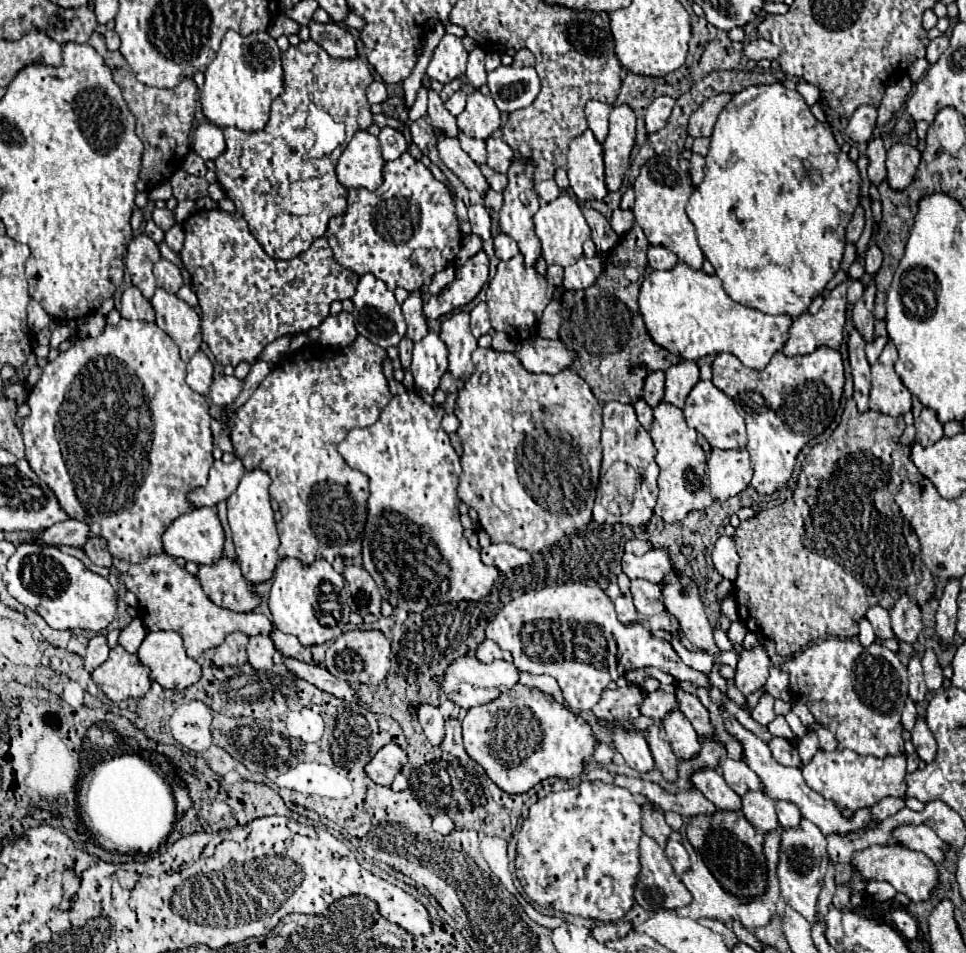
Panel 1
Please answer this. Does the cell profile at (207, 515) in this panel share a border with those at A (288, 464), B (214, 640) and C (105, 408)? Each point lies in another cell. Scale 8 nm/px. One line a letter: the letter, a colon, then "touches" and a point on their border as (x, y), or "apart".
A: apart
B: touches (169, 554)
C: touches (170, 524)

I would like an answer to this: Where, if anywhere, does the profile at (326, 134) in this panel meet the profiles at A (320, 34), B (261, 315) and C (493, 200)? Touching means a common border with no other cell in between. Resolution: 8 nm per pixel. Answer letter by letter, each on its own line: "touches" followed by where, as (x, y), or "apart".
A: touches (329, 54)
B: touches (265, 250)
C: apart

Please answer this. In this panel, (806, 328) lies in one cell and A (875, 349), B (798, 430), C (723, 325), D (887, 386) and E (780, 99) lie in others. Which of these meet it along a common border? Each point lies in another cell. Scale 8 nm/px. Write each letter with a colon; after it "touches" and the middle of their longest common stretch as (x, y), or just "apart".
A: apart
B: touches (809, 352)
C: touches (788, 334)
D: apart
E: touches (800, 314)

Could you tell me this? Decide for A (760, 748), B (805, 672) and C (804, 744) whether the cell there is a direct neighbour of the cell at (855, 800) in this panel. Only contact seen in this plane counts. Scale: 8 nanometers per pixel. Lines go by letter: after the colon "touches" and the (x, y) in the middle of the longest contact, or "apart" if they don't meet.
A: touches (828, 799)
B: touches (869, 755)
C: touches (812, 758)

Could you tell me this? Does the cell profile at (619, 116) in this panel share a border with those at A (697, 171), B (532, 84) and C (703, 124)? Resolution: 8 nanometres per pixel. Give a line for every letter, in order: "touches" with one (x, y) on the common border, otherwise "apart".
A: apart
B: apart
C: apart

